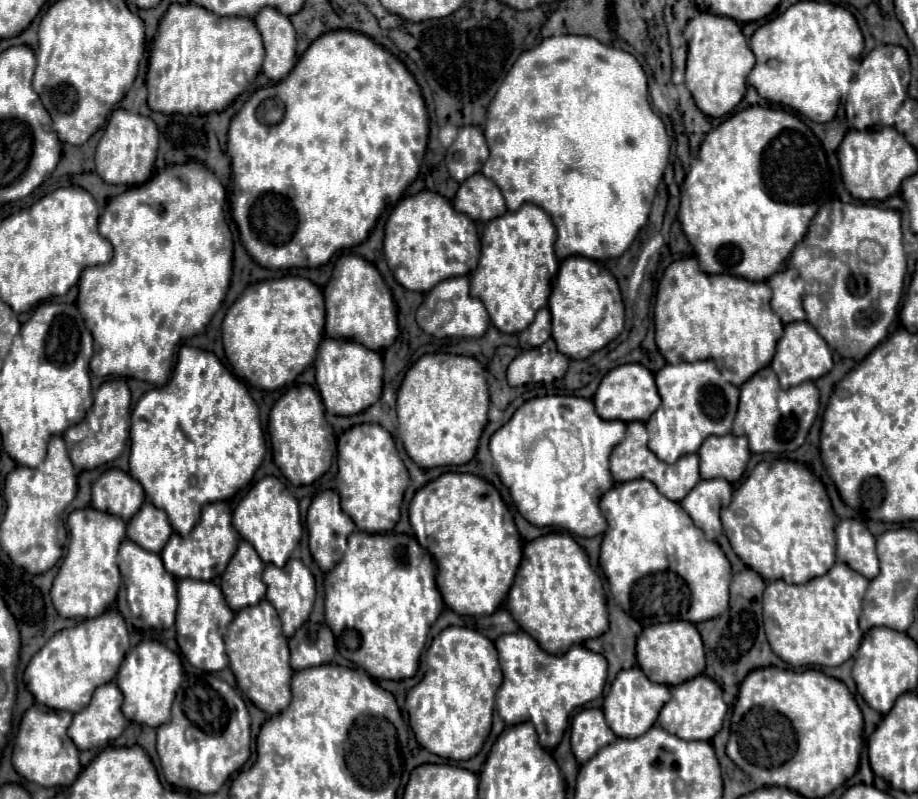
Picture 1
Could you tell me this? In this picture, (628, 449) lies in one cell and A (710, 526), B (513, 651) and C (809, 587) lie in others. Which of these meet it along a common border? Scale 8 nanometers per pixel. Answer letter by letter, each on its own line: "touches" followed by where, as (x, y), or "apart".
A: touches (689, 491)
B: apart
C: apart

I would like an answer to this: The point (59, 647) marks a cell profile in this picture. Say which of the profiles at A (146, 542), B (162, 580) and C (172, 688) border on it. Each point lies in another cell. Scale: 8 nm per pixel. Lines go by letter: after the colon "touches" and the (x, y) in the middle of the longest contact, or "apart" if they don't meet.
A: apart
B: touches (122, 616)
C: touches (121, 662)

